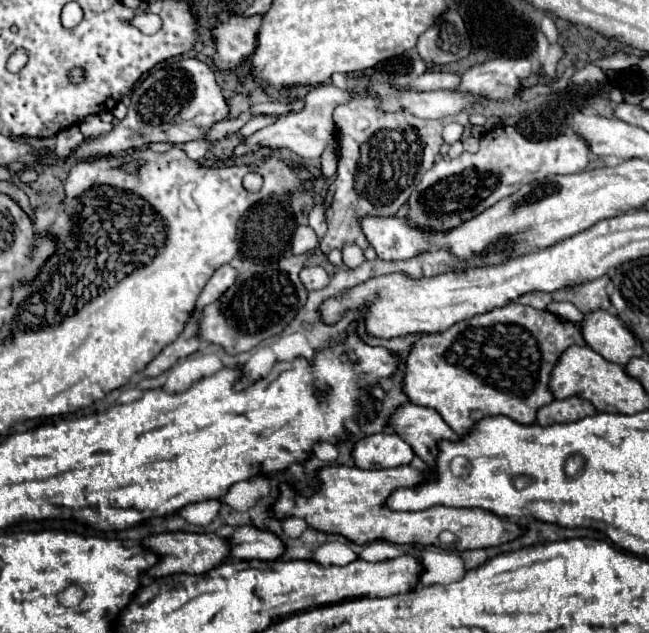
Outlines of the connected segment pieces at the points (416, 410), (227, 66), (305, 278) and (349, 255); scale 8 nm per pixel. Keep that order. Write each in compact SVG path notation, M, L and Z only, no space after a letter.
M404 403L400 407L396 407L396 411L390 415L388 419L388 427L394 429L412 449L414 453L426 463L426 465L434 465L436 461L436 455L438 455L438 447L436 443L440 439L448 439L448 441L458 441L458 435L446 425L446 421L434 411L434 409L428 409L428 407L418 407L414 403Z
M224 15L212 29L216 39L214 65L222 71L234 71L256 49L256 35L262 15L244 19L242 15Z
M304 267L300 271L300 281L304 283L304 287L310 289L322 289L328 285L328 273L322 267Z
M346 245L342 249L342 253L344 253L344 265L350 267L350 269L354 269L354 267L362 265L362 261L366 261L364 253L362 253L362 249L358 245Z

